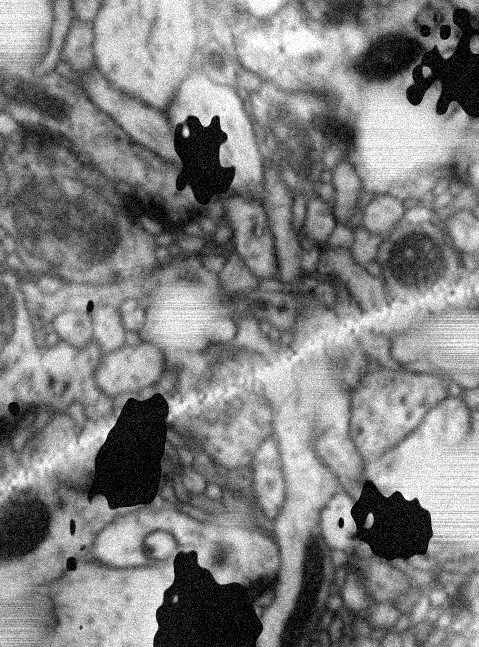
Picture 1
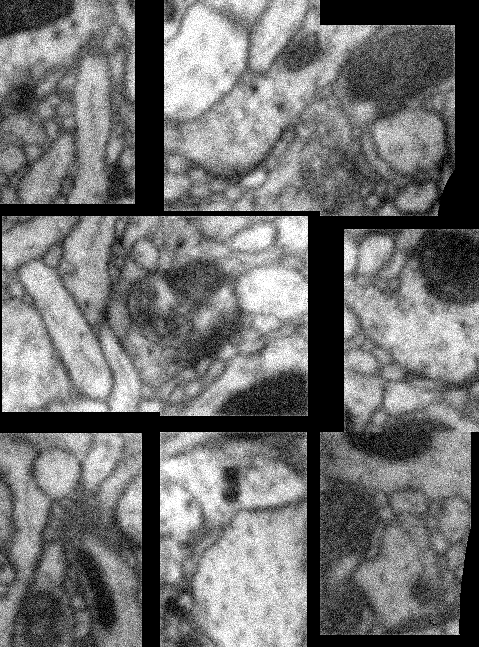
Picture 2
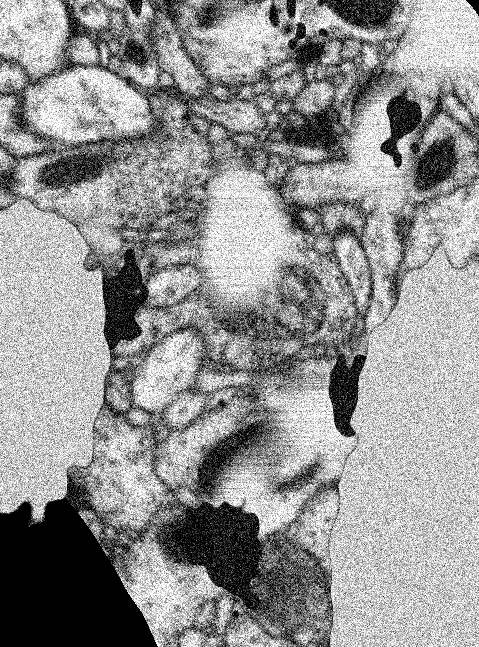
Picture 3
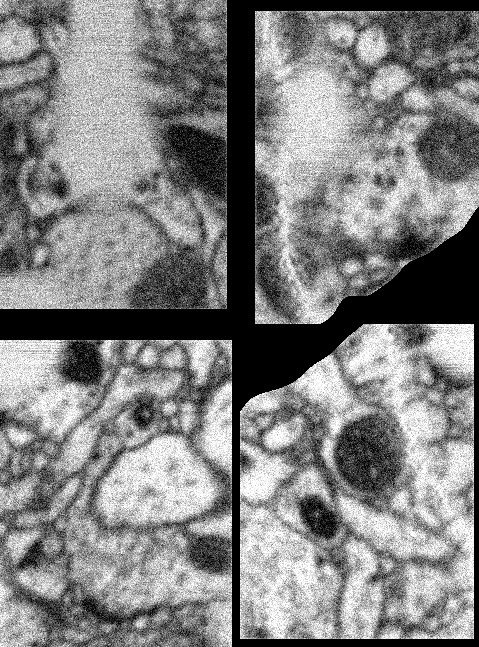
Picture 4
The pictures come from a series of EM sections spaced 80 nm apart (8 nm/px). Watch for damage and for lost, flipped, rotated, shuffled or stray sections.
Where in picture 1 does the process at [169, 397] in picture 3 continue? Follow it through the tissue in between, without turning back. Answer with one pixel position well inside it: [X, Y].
[131, 369]

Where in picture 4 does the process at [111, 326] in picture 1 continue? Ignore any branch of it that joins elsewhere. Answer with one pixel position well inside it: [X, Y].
[372, 45]

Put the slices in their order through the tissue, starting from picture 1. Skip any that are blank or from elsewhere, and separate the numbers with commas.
1, 2, 4, 3

